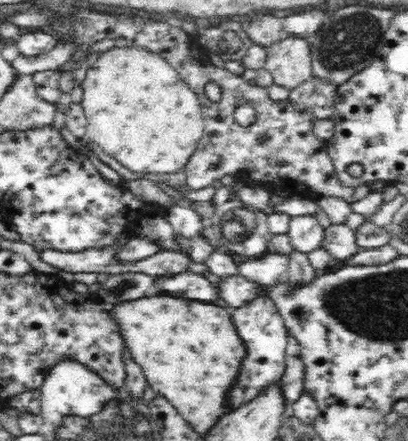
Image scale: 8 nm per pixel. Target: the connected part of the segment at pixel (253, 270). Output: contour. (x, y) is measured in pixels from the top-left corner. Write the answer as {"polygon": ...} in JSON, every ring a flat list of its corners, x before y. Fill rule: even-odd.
{"polygon":[[267,253,237,265,237,274,265,287,280,281,285,276,287,267,289,267,288,255]]}

